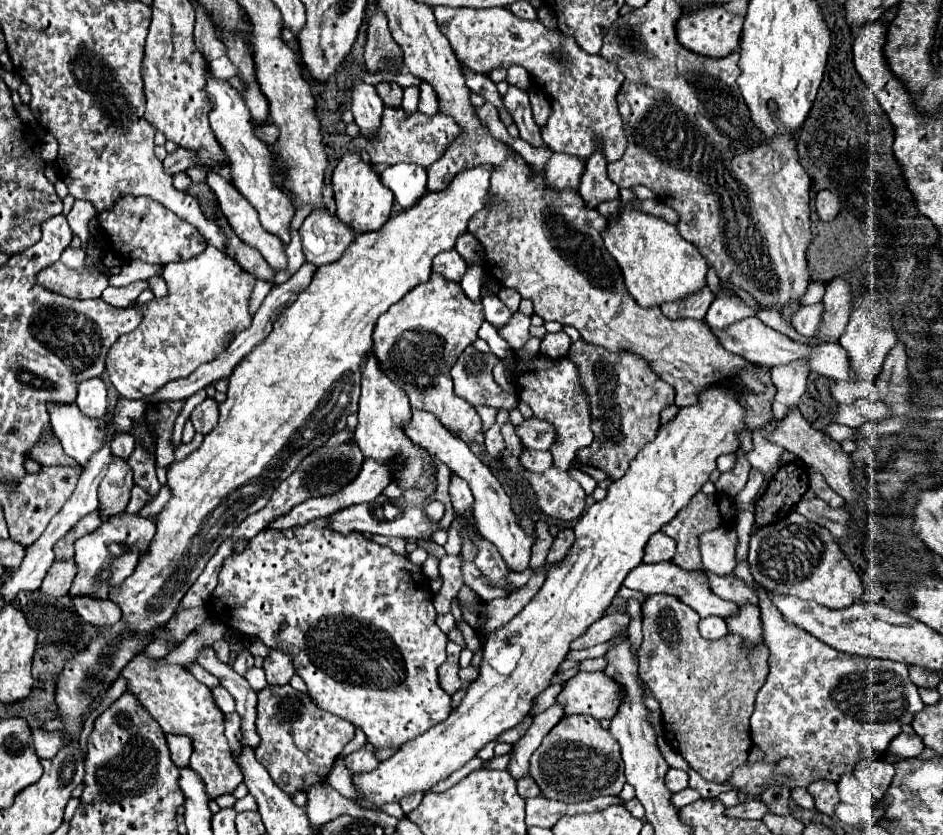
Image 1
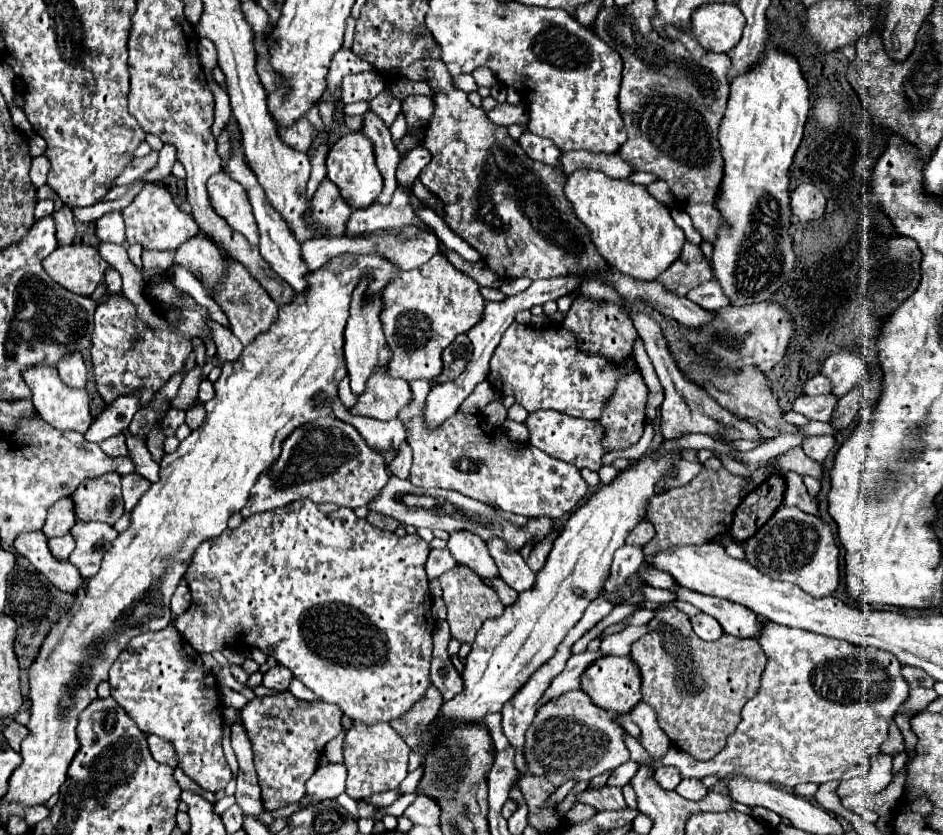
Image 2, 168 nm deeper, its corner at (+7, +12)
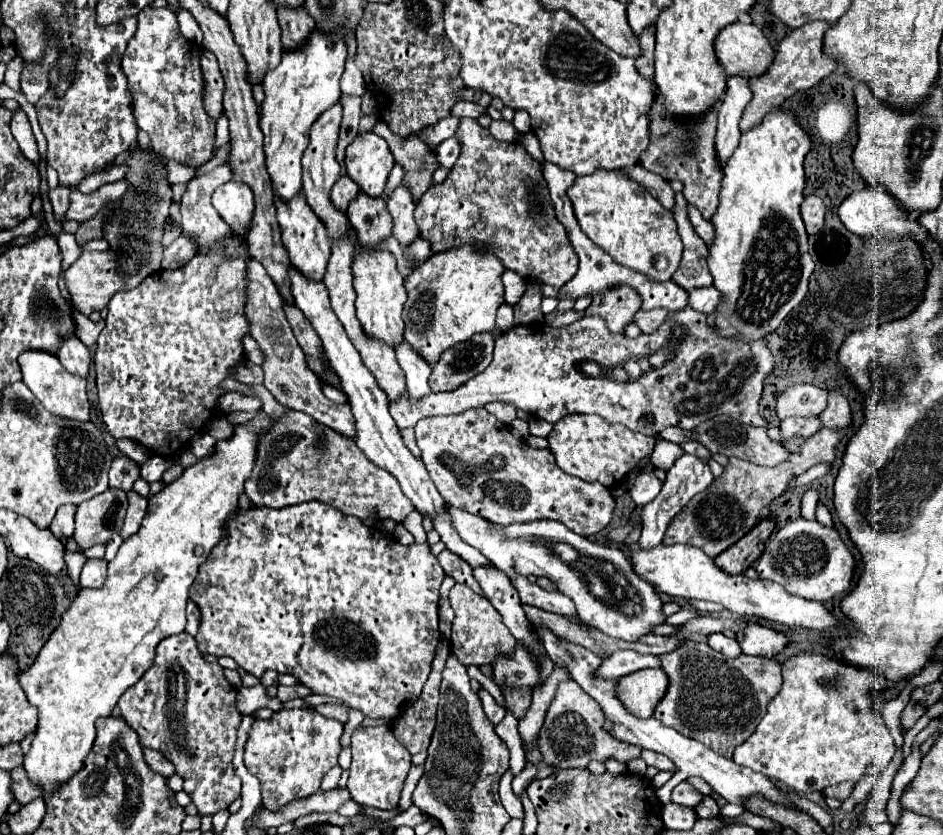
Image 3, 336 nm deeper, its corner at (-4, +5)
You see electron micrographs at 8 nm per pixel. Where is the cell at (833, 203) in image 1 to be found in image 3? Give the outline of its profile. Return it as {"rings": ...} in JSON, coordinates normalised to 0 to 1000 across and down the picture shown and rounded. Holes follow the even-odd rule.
{"rings":[[[866,234],[854,236],[854,241],[849,243],[849,260],[854,265],[858,281],[869,279],[873,274],[873,267],[875,267],[875,243],[873,243],[873,238],[866,236]]]}

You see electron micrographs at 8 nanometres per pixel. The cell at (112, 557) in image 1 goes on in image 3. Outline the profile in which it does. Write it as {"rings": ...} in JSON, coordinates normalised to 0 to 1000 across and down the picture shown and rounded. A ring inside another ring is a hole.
{"rings":[[[92,669],[86,681],[84,698],[86,703],[107,703],[113,691],[113,672],[111,669]]]}

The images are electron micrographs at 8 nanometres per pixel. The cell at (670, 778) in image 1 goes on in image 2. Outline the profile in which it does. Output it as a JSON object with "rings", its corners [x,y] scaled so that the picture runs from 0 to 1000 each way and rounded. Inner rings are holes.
{"rings":[[[698,917],[698,920],[696,920],[696,927],[694,927],[694,934],[696,934],[704,946],[715,946],[715,944],[721,939],[723,929],[721,929],[721,925],[719,925],[715,917]]]}

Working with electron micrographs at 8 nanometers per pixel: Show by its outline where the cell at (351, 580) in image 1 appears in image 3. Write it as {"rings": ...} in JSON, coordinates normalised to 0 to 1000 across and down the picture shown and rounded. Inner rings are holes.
{"rings":[[[336,600],[309,605],[304,610],[287,610],[287,607],[266,607],[262,614],[256,614],[253,610],[249,617],[241,624],[241,646],[232,648],[228,657],[222,662],[220,672],[211,679],[211,689],[203,703],[203,717],[213,729],[213,746],[211,756],[207,760],[209,777],[215,784],[228,784],[247,787],[256,801],[262,806],[268,806],[270,811],[277,811],[283,801],[292,801],[296,806],[306,806],[315,811],[321,820],[326,820],[336,832],[351,832],[362,837],[368,847],[381,849],[387,859],[393,861],[421,861],[432,844],[438,844],[444,837],[444,830],[457,806],[457,792],[461,789],[461,777],[466,770],[466,756],[463,756],[463,727],[466,725],[466,703],[472,691],[463,667],[455,660],[455,650],[438,650],[438,653],[425,653],[415,641],[406,641],[402,634],[393,634],[385,629],[379,619],[368,619],[366,614],[359,614],[351,605],[343,605]]]}

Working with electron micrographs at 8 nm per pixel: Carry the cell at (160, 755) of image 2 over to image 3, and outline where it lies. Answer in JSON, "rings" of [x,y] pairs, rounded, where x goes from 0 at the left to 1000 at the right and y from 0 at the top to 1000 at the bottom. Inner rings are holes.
{"rings":[[[152,897],[154,902],[154,909],[158,914],[158,919],[164,923],[164,926],[173,926],[177,931],[186,928],[186,919],[181,916],[181,911],[177,911],[177,907],[164,897]]]}

